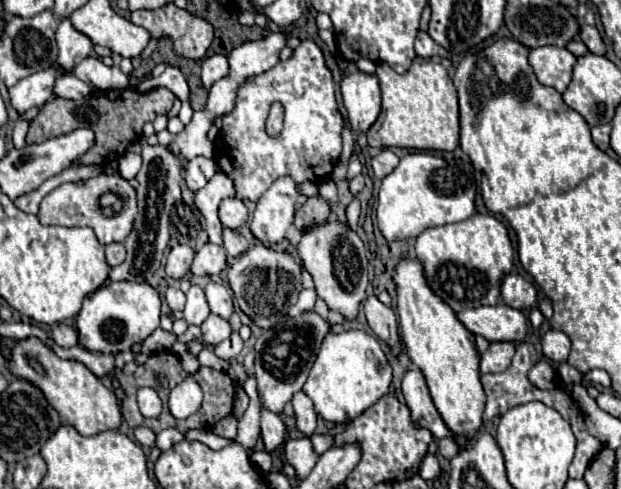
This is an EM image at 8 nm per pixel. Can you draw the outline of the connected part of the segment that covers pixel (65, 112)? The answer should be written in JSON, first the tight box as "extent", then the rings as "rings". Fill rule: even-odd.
{"extent":[26,87,174,165],"rings":[[[166,87],[152,89],[150,93],[138,93],[136,89],[104,91],[94,97],[86,97],[82,101],[68,101],[68,99],[54,97],[40,109],[38,117],[30,121],[26,143],[42,143],[46,139],[66,135],[78,127],[88,127],[96,133],[96,143],[78,163],[106,165],[118,161],[126,153],[128,145],[132,145],[142,137],[144,123],[154,121],[156,115],[168,113],[172,103],[174,103],[174,93],[168,91]]]}

